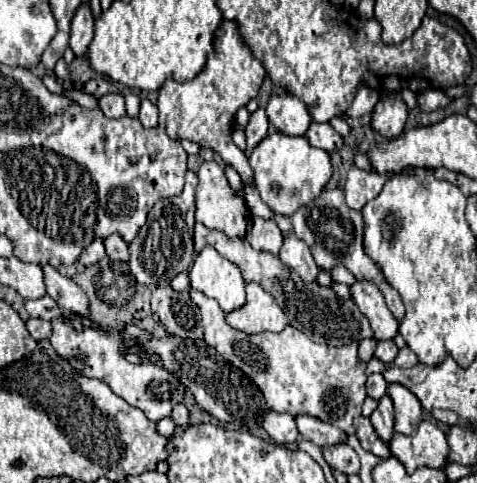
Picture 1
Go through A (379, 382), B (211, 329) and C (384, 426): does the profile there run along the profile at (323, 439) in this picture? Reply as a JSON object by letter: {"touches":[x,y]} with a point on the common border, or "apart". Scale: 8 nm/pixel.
{"A":"apart","B":{"touches":[324,422]},"C":"apart"}

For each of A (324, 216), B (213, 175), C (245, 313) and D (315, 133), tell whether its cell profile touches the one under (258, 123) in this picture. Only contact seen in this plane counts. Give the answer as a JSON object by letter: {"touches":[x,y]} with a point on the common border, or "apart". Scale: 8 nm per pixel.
{"A":"apart","B":"apart","C":"apart","D":"apart"}

